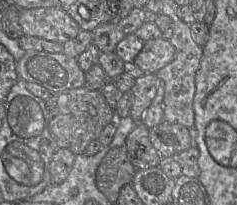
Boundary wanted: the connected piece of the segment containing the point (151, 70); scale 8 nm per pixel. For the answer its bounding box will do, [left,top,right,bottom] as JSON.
[134,38,175,74]

